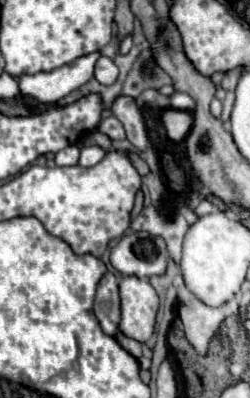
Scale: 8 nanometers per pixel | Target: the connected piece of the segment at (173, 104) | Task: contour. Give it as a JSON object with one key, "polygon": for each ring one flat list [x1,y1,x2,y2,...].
{"polygon":[[172,93,170,95,170,103,168,103,170,109,182,109,182,111,192,111,194,109,194,99,188,95,188,93]]}

